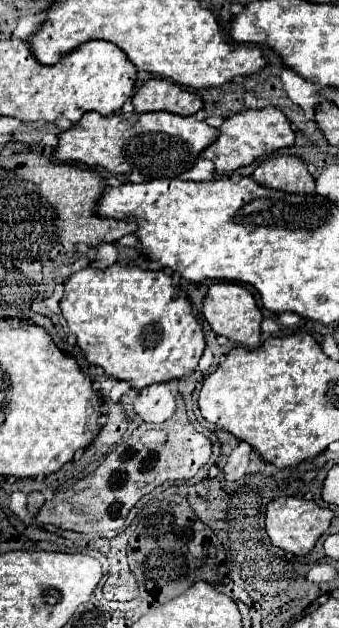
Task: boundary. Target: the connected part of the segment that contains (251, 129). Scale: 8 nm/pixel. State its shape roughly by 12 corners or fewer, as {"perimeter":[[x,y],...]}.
{"perimeter":[[279,108],[243,110],[201,152],[217,174],[295,142]]}

